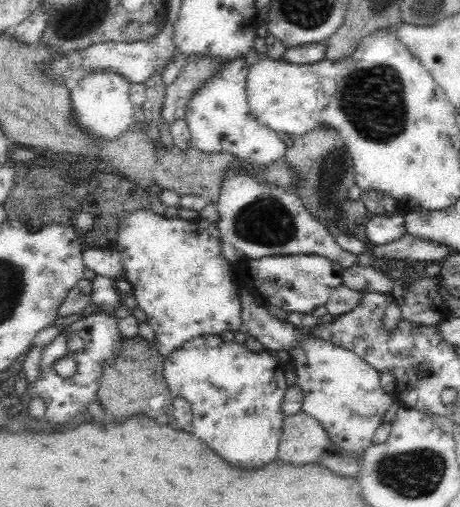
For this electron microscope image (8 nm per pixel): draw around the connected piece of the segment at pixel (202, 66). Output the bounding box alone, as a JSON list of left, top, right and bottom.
[160,55,223,130]

